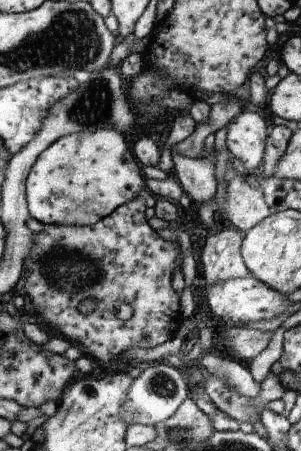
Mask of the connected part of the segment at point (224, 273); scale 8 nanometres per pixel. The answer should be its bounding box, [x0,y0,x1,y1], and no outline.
[201,224,250,284]

